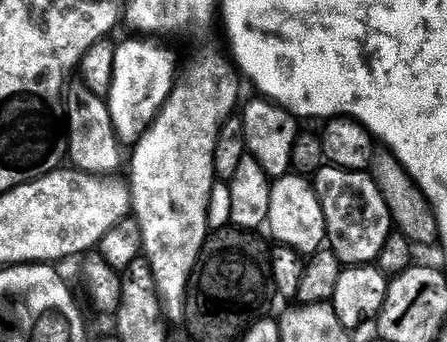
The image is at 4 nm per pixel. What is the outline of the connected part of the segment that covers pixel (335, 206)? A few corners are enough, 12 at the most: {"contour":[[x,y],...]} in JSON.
{"contour":[[369,172],[312,184],[343,266],[377,262],[392,222]]}

